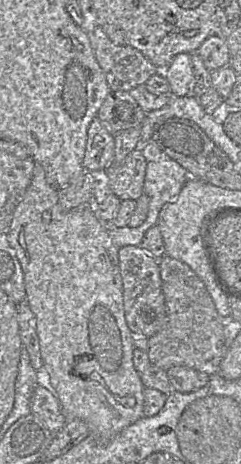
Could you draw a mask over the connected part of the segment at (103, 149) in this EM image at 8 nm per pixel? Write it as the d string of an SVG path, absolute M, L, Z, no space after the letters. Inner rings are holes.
M95 116L87 129L83 168L90 172L106 168L114 157L114 136Z

